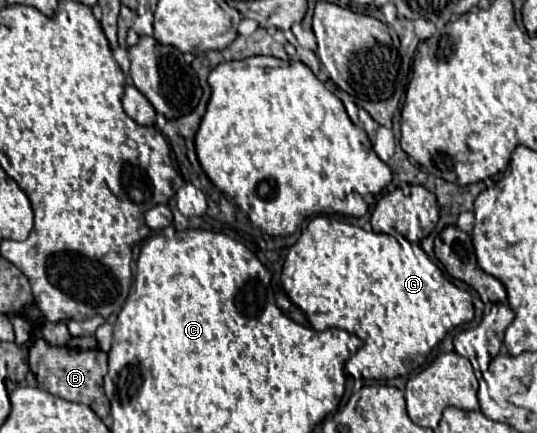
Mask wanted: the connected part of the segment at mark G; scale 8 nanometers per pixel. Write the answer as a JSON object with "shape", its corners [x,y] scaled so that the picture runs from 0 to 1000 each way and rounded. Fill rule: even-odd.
{"shape":[[[590,497],[579,506],[579,515],[572,520],[572,529],[564,533],[564,543],[557,547],[557,557],[538,575],[534,598],[527,612],[527,640],[521,642],[521,658],[527,658],[534,686],[568,723],[575,751],[587,764],[601,764],[609,755],[635,755],[650,769],[661,769],[665,778],[676,783],[676,801],[654,824],[642,843],[646,864],[661,875],[674,878],[726,878],[743,871],[743,866],[758,866],[769,852],[777,852],[791,824],[799,820],[799,811],[832,774],[832,764],[840,764],[844,755],[870,746],[881,737],[881,700],[877,700],[877,677],[866,667],[847,663],[825,630],[821,621],[801,600],[799,591],[782,573],[778,561],[758,557],[750,543],[721,543],[721,538],[700,538],[696,533],[682,533],[665,520],[626,506],[613,506],[605,497]]]}

